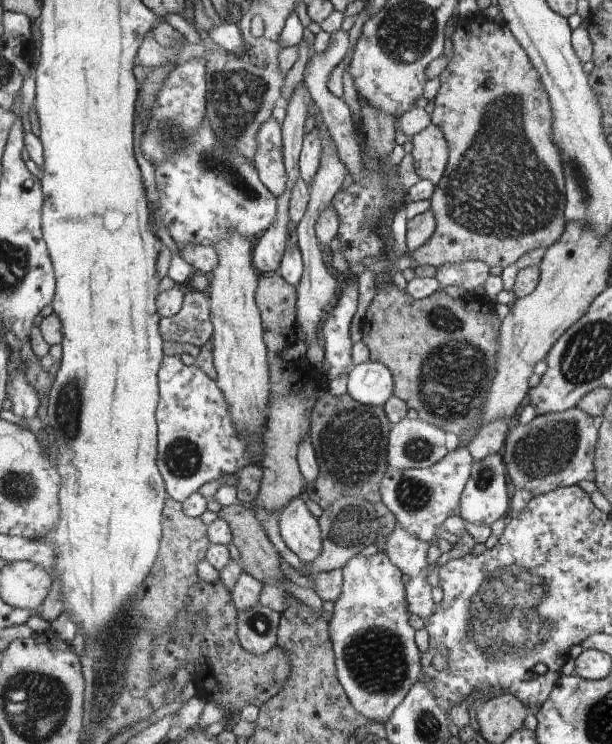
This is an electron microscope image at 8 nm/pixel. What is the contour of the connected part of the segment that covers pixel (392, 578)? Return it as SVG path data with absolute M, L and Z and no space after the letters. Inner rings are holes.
M378 551L374 556L358 556L341 569L343 586L335 603L334 616L330 622L334 653L337 658L338 681L349 696L353 708L366 722L388 722L393 711L406 698L420 674L421 652L415 644L415 631L409 624L408 610L404 602L404 584L400 568L389 560L389 556Z

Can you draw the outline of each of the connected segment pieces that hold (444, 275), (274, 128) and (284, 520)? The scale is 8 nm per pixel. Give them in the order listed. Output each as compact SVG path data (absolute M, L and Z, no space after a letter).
M481 261L451 263L438 267L435 278L439 281L442 289L448 286L457 286L469 292L478 286L484 286L489 276L489 270L491 269Z
M271 117L262 124L257 134L258 150L253 158L261 182L276 197L280 197L288 186L285 162L282 162L282 130L280 122Z
M305 496L294 498L279 514L279 530L289 550L303 564L316 563L321 555L324 539L320 522L305 506Z

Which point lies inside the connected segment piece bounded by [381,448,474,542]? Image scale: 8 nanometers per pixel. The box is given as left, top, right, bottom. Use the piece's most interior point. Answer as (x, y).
(419, 499)

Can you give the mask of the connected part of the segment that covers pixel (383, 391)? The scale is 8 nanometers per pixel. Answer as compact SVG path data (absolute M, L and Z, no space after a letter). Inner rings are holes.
M368 361L350 368L348 394L367 406L383 406L393 396L393 375L380 362Z

